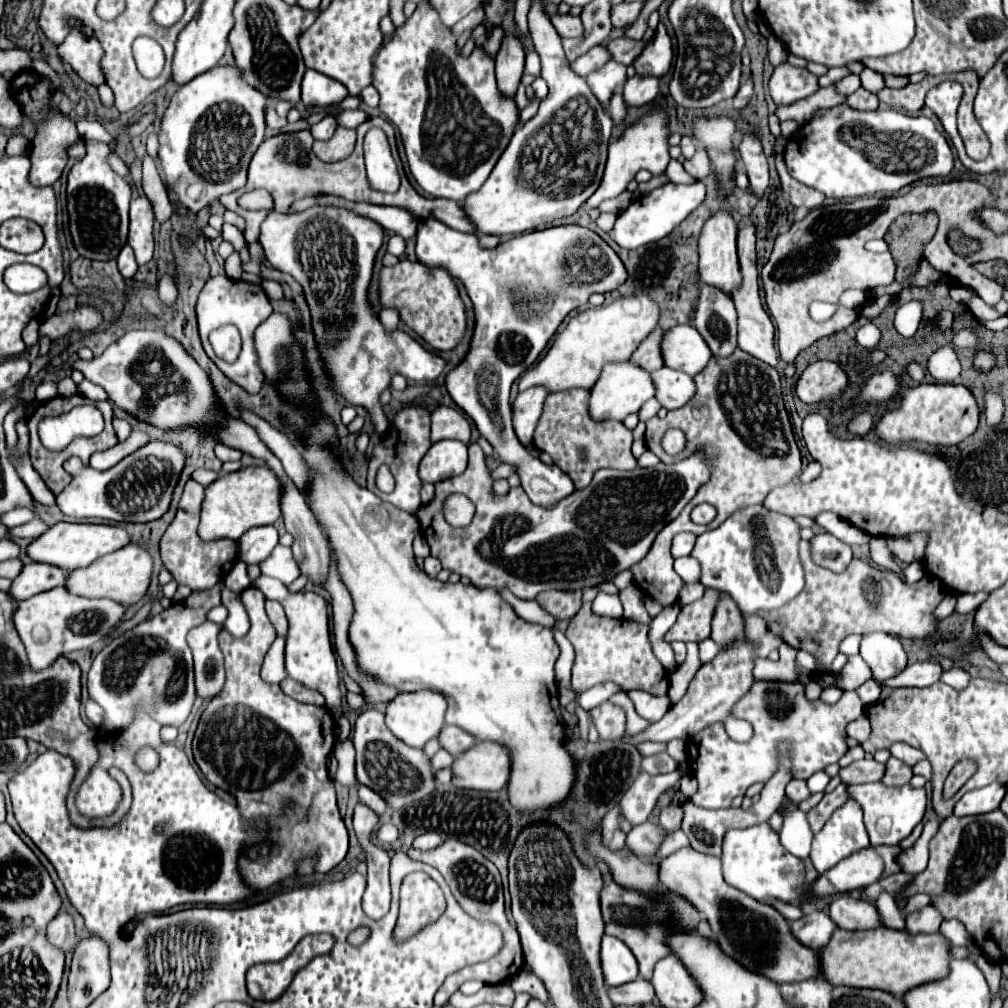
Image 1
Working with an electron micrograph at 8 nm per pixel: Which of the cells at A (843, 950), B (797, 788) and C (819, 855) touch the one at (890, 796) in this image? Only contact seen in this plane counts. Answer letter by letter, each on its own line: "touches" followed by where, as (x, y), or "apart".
A: apart
B: apart
C: touches (863, 818)

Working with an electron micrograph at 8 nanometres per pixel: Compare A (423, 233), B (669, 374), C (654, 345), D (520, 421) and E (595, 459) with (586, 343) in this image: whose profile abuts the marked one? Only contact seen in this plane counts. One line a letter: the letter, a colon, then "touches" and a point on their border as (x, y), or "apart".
A: touches (528, 368)
B: apart
C: touches (642, 341)
D: touches (535, 385)
E: touches (569, 389)

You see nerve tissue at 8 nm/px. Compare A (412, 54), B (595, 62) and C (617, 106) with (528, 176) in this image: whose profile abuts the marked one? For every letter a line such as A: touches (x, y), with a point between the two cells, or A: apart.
A: touches (492, 168)
B: touches (574, 71)
C: touches (610, 116)

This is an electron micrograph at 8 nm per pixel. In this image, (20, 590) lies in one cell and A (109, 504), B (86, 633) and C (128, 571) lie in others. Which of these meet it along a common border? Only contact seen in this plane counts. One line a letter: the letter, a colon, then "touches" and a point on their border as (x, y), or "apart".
A: apart
B: touches (40, 592)
C: touches (67, 579)

